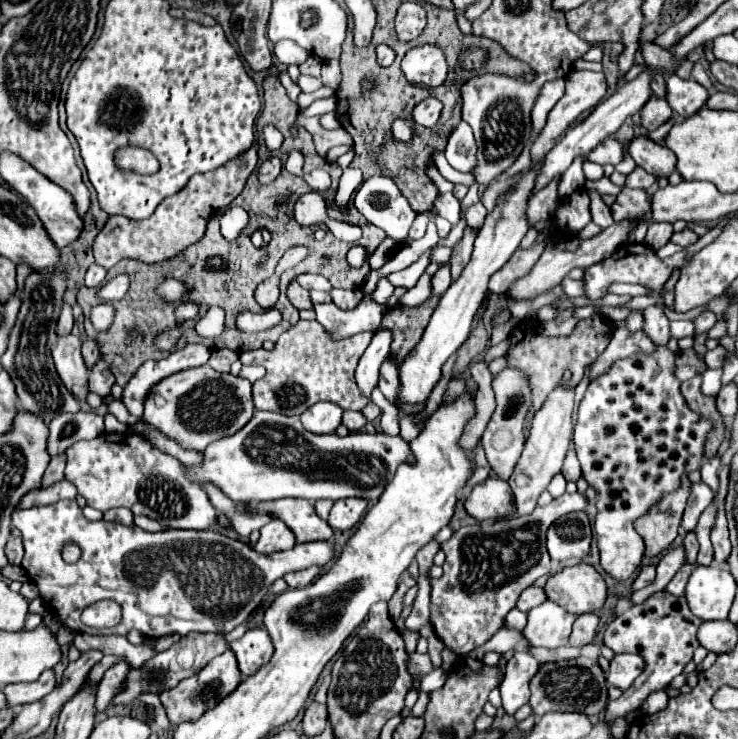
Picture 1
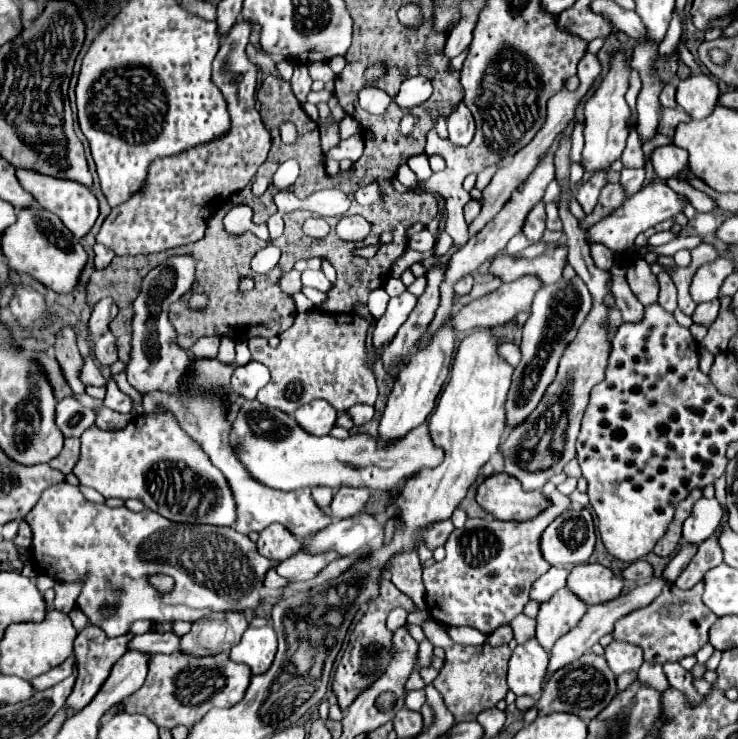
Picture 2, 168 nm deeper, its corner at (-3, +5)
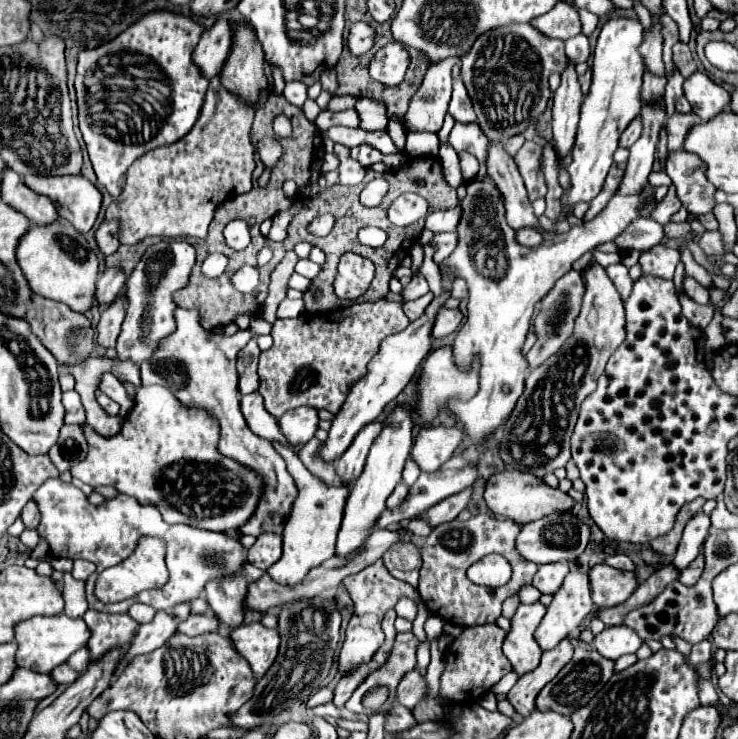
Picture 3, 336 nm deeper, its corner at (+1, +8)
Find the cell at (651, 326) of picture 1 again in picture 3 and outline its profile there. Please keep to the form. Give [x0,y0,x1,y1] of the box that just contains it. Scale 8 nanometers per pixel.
[640,244,680,280]

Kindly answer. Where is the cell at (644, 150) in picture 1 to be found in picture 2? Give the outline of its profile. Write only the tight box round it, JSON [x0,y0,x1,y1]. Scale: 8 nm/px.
[652,143,688,181]

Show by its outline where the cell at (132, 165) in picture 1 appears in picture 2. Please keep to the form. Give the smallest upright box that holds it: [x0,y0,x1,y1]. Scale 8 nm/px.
[96,21,270,255]

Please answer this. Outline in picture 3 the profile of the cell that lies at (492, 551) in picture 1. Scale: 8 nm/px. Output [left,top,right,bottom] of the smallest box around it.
[412,516,538,626]

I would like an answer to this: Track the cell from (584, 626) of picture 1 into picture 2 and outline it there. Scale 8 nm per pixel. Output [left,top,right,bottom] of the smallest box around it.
[544,577,664,681]

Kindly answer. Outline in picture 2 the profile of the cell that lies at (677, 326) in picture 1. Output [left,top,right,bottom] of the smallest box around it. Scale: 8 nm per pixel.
[692,299,720,325]

